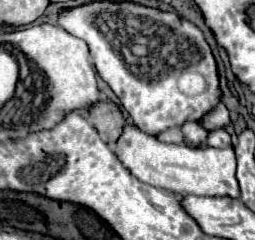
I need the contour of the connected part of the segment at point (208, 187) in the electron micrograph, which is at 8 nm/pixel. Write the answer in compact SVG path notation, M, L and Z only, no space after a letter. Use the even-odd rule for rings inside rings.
M125 126L121 142L115 146L115 154L123 166L141 182L155 188L171 190L175 194L197 196L231 196L239 198L239 186L235 180L235 154L231 148L189 148L185 144L163 144L155 136L141 132L135 126Z

